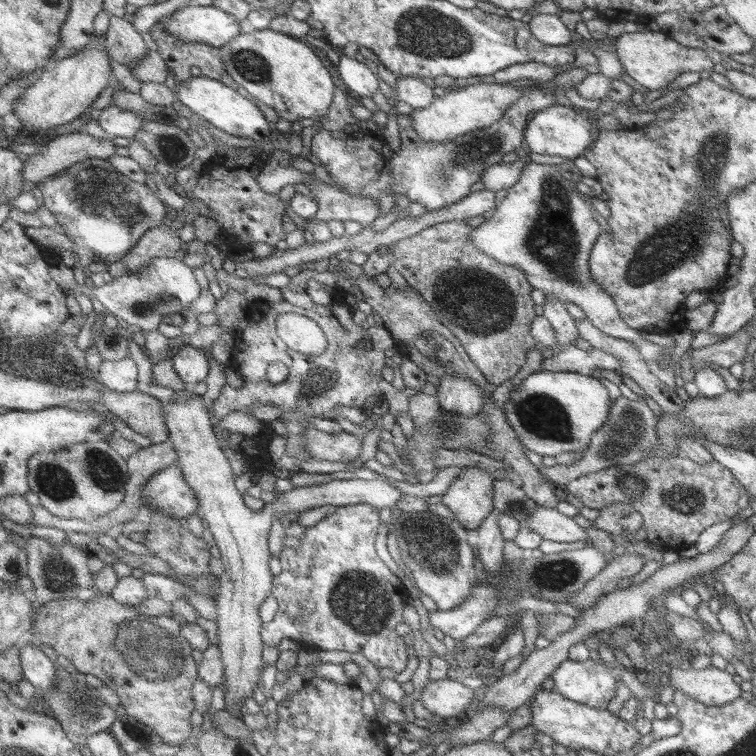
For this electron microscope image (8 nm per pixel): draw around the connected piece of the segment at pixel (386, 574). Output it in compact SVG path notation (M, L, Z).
M350 504L348 506L338 506L336 511L332 515L324 517L316 525L306 527L303 536L298 538L300 544L294 548L284 548L284 551L280 554L281 572L277 576L274 576L273 593L274 598L279 604L277 613L270 622L263 622L261 624L261 636L264 638L264 644L266 646L278 646L282 638L290 638L290 640L296 640L298 642L308 642L314 644L320 650L344 650L344 652L350 652L350 654L362 654L366 656L374 666L378 669L388 669L390 671L400 673L408 667L408 655L411 653L410 647L404 643L403 637L396 633L396 626L402 624L402 612L404 610L404 604L408 601L408 595L401 582L401 579L396 577L394 573L388 569L388 566L384 564L377 556L375 552L375 542L378 532L378 526L380 526L380 517L378 511L368 504Z

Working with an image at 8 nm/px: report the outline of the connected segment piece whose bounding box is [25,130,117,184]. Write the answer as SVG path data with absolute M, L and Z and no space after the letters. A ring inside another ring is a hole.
M87 132L58 135L54 140L46 140L42 153L30 156L26 161L25 181L41 183L48 176L70 168L79 162L96 158L106 159L116 154L116 144L107 136L98 139Z

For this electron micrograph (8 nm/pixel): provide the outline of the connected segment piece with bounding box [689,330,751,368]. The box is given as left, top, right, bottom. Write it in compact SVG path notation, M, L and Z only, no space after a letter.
M740 330L732 337L690 352L689 359L694 364L714 364L720 368L730 368L747 358L746 346L750 342L749 332Z

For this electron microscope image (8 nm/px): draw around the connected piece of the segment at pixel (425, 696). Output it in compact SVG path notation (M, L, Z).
M464 678L451 680L430 680L422 690L421 698L424 708L433 715L443 719L452 716L463 717L475 704L476 695L466 685Z

